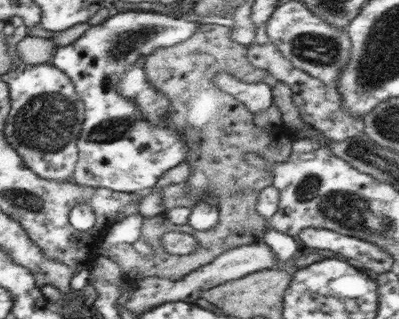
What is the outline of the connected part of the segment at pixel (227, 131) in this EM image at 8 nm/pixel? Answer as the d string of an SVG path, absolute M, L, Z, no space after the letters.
M201 24L199 30L193 33L186 41L181 41L170 47L159 47L154 53L143 59L143 72L146 81L159 93L162 93L168 100L168 113L166 117L166 128L174 129L179 138L187 145L186 155L183 161L189 167L189 173L185 183L189 189L189 195L198 201L206 201L208 205L214 205L218 219L216 225L208 230L196 231L193 227L184 229L184 233L192 235L197 243L195 252L187 255L171 255L164 251L160 244L160 238L163 233L173 231L174 225L166 215L156 215L145 217L140 224L139 239L143 239L153 251L151 256L144 256L133 248L129 243L117 243L110 249L96 248L96 253L100 256L107 257L111 262L116 263L120 268L120 277L122 280L133 284L144 277L160 277L170 280L182 279L184 274L210 263L217 255L244 245L245 243L257 242L262 240L265 231L264 220L262 215L258 215L255 210L255 203L259 191L266 186L271 185L272 174L264 168L256 169L248 165L243 160L243 155L255 153L262 156L264 161L270 164L286 161L291 152L291 142L288 139L277 139L277 136L284 136L287 131L282 128L273 128L266 131L253 123L252 114L242 105L235 96L225 91L225 86L221 83L222 79L228 77L236 78L245 84L255 84L262 81L269 81L270 76L267 72L254 68L249 64L246 57L247 46L236 43L229 36L228 27L218 24Z

